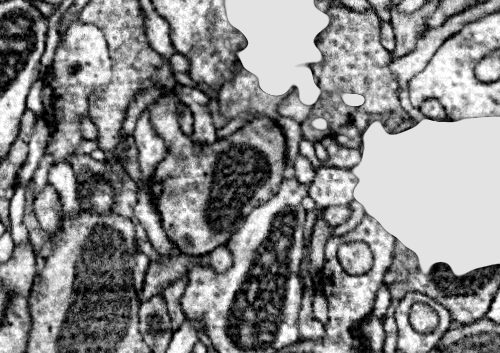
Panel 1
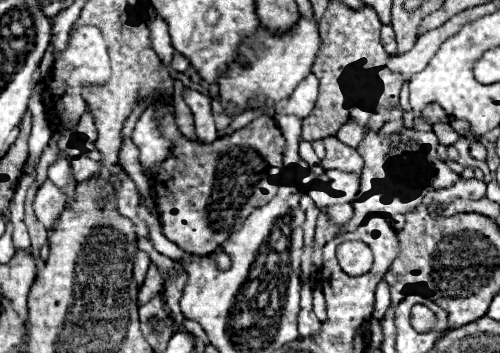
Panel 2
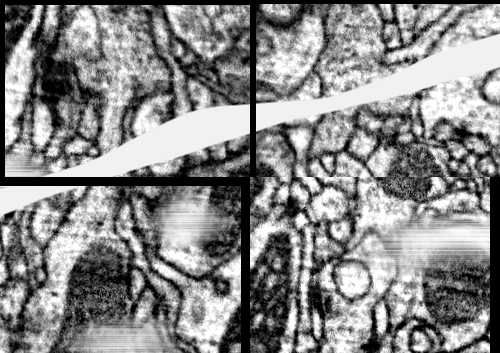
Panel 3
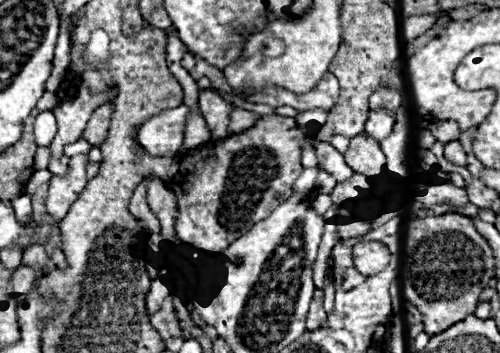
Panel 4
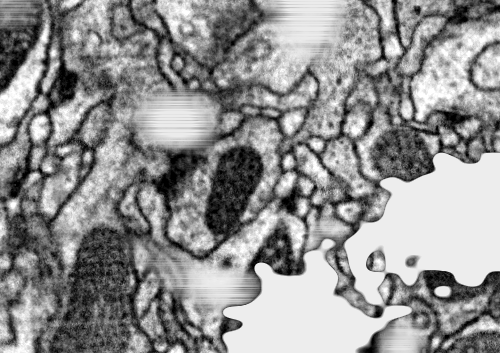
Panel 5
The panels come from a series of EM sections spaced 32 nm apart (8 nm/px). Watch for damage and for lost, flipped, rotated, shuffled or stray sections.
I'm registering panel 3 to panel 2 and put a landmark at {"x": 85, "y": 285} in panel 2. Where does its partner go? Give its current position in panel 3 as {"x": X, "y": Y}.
{"x": 80, "y": 304}

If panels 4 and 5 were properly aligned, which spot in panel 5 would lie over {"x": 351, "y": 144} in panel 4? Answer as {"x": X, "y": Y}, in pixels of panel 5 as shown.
{"x": 327, "y": 146}

